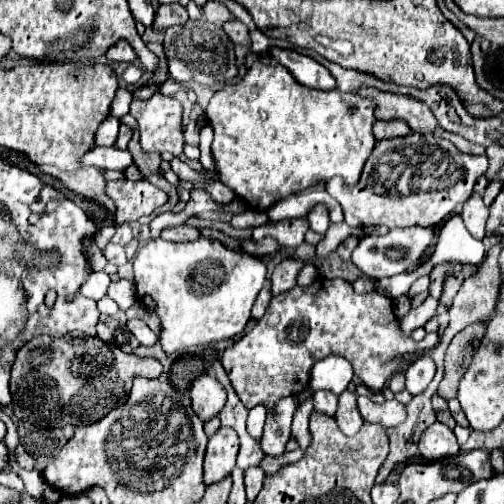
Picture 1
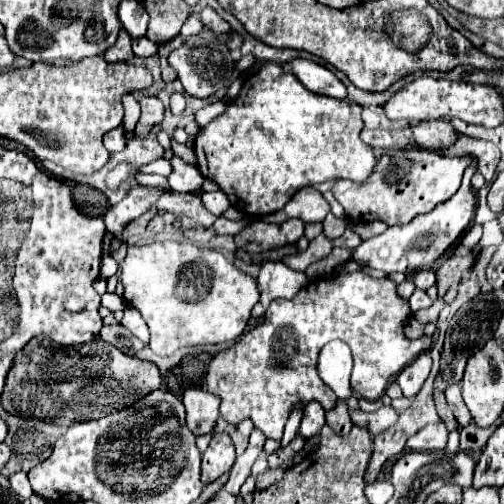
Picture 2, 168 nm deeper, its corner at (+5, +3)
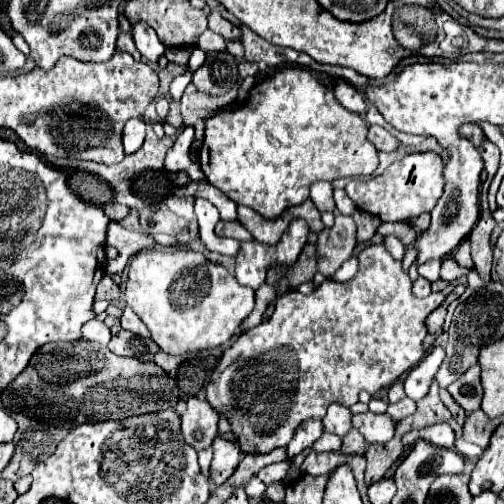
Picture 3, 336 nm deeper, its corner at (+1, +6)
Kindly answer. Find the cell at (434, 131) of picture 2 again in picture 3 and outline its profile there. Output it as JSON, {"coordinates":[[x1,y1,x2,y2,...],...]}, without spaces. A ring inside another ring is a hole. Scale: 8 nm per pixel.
{"coordinates":[[463,124,463,126,459,128,459,136,467,138,467,140,473,142,475,146,479,146,481,140,483,140,483,132,481,132,481,128,479,128,477,124]]}

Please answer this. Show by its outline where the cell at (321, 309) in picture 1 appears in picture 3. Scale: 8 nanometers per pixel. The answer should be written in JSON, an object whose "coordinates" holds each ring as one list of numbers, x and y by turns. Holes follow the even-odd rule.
{"coordinates":[[371,244,371,246,363,248,357,258,359,258,359,272,357,272,357,276,353,280,347,280,347,282,323,280,311,294,301,294,301,292,295,290,295,292,289,292,289,294,279,296,277,298,277,304,275,304,275,312,273,312,273,316,267,322,263,322,261,326,255,326,255,328,243,332,235,340,235,344,231,344,231,346,227,346,223,350,223,356,221,356,219,364,215,366,215,370,211,374,211,380,209,380,209,384,207,384,205,390,207,390,207,400,213,404,213,408,217,408,229,420,229,424,231,424,235,436,239,438,239,444,243,446,243,450,245,450,245,446,249,446,249,442,255,442,253,446,257,446,257,452,259,454,261,452,265,454,265,452,269,452,273,448,279,448,279,446,287,446,291,442,291,438,293,438,295,428,303,420,307,420,307,418,323,418,325,412,327,412,327,406,333,404,333,402,349,408,349,406,353,406,357,402,357,396,363,390,369,392,371,396,379,394,383,388,389,388,399,376,403,376,405,372,409,372,415,364,419,364,421,358,425,356,425,348,423,348,423,338,427,336,425,318,443,302,445,296,441,292,431,294,429,298,417,298,417,296,413,296,409,274,401,268,401,262,393,262,393,258,389,258,389,252,383,248,383,244],[281,348,283,348,283,352,285,352,285,348,289,350,289,356,287,356,289,360,273,360,273,352,275,350,281,350]]}

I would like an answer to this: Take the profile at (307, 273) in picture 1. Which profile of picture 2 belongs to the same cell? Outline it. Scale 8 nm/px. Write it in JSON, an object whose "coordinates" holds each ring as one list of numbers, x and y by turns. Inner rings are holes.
{"coordinates":[[269,261,261,267,259,277,259,301,253,307,253,317,263,317,273,299,289,299,297,295,307,285,307,275,303,271,293,271,281,261]]}

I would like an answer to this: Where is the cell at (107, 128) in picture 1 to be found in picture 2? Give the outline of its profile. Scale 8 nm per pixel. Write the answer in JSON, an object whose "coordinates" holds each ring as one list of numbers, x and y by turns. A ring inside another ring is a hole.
{"coordinates":[[123,127,111,129,109,133,105,133,105,137,103,137,103,143,105,143,105,147,107,147,107,151,109,151,109,153,123,151,123,149,125,149,125,145,127,145,125,129,123,129]]}

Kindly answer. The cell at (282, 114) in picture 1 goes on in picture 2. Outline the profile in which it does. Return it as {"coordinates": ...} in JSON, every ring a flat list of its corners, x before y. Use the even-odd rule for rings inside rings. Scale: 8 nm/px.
{"coordinates":[[267,63,243,85,241,95,225,109,225,113,201,127,197,133,197,169,205,179,219,185,237,211,251,217,269,215,283,209,285,203,303,187,337,179,365,181,373,173,377,157,375,151,359,139,361,129,363,119,357,103,317,95,309,91,289,69]]}

